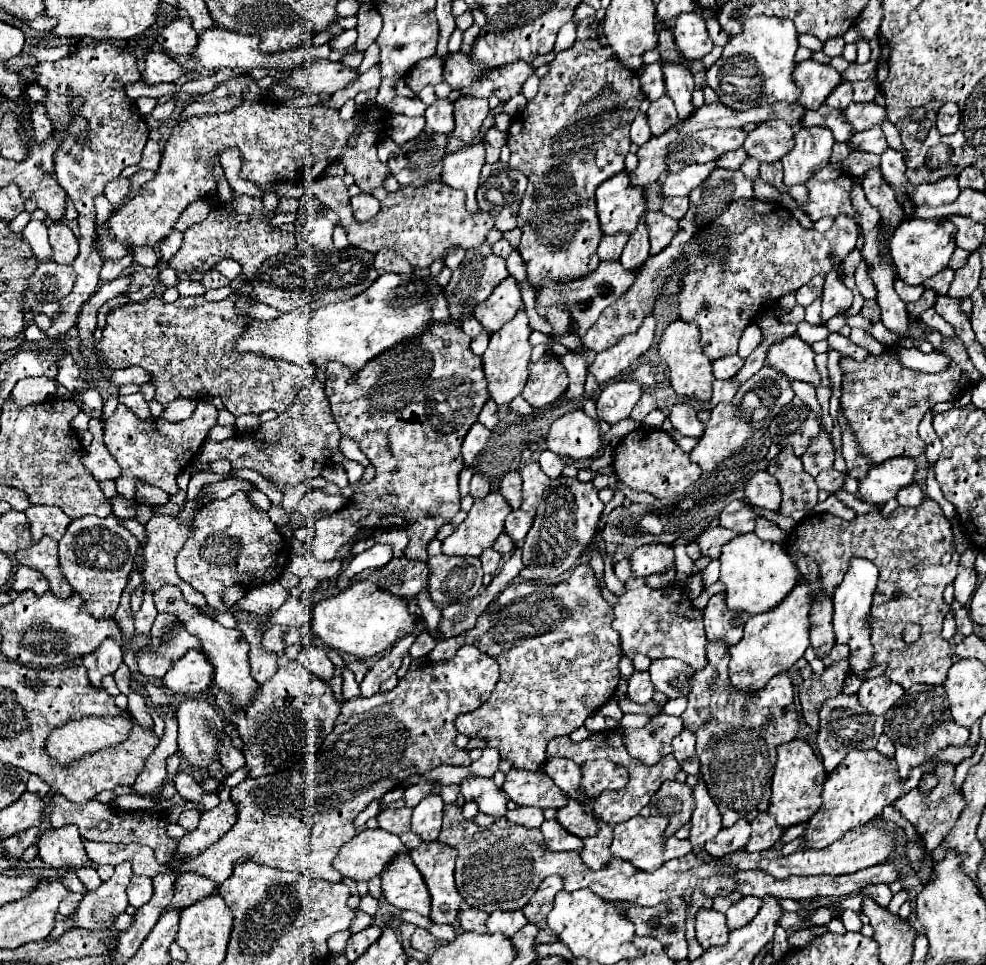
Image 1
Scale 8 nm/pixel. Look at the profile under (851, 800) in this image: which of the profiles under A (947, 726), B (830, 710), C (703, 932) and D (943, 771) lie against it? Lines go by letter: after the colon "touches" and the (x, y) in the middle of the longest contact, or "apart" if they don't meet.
A: touches (909, 772)
B: touches (842, 763)
C: apart
D: touches (904, 794)

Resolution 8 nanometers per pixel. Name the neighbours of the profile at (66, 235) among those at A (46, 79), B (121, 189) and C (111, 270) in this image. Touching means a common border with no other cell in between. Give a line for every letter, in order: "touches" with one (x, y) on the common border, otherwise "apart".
A: touches (78, 252)
B: apart
C: apart

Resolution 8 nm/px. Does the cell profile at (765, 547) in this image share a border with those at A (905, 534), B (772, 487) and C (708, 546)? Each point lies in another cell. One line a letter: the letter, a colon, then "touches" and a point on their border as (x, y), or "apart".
A: touches (788, 553)
B: apart
C: touches (725, 544)

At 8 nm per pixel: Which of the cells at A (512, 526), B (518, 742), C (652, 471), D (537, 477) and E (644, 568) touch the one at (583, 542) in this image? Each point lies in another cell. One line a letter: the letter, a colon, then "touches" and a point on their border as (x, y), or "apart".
A: touches (529, 528)
B: touches (543, 583)
C: apart
D: touches (542, 495)
E: apart

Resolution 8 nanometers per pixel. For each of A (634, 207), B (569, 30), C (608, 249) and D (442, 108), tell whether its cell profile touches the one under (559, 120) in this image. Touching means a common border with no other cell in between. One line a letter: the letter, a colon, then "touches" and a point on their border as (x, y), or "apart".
A: touches (595, 200)
B: touches (574, 41)
C: touches (597, 248)
D: apart

